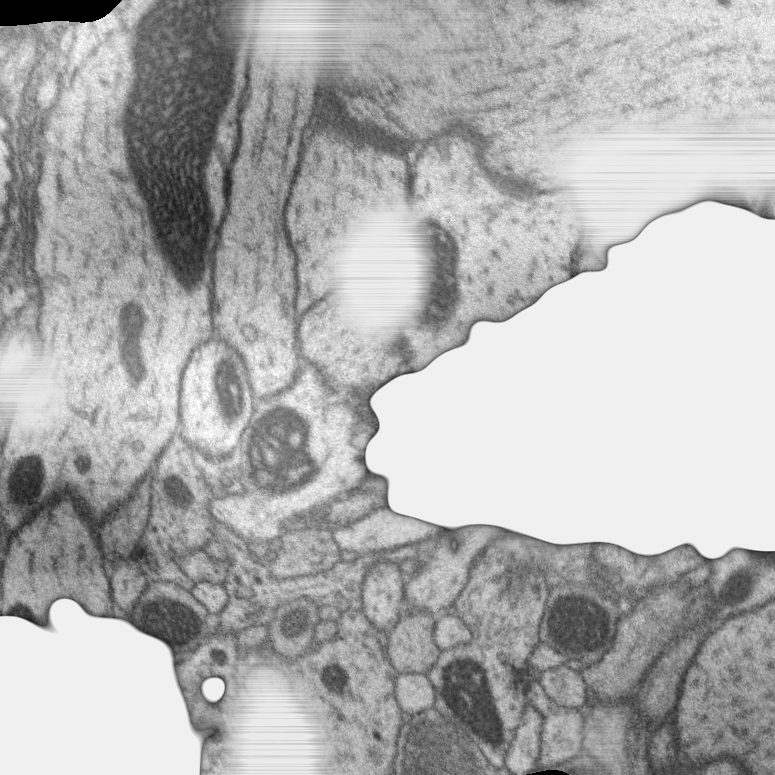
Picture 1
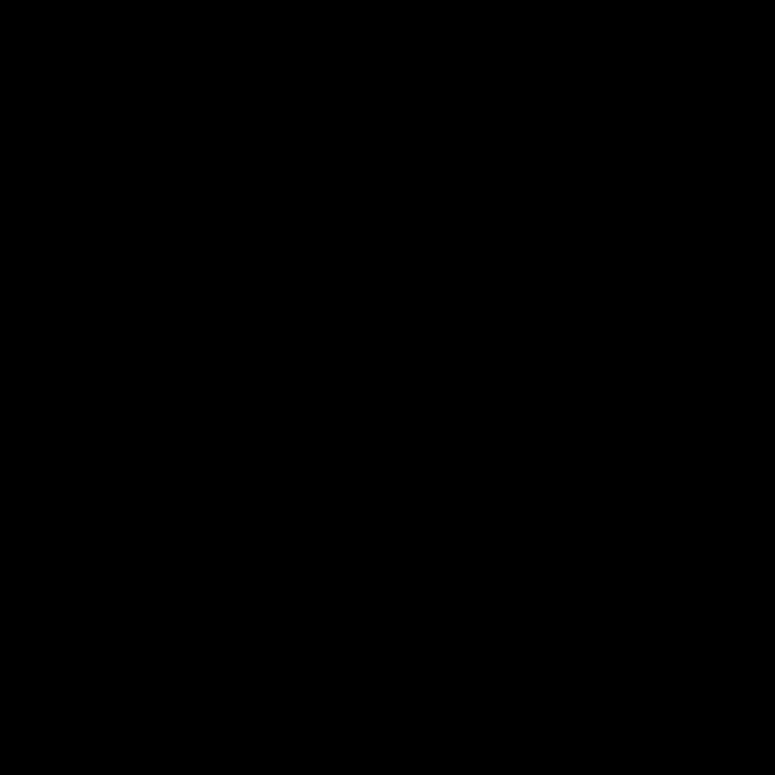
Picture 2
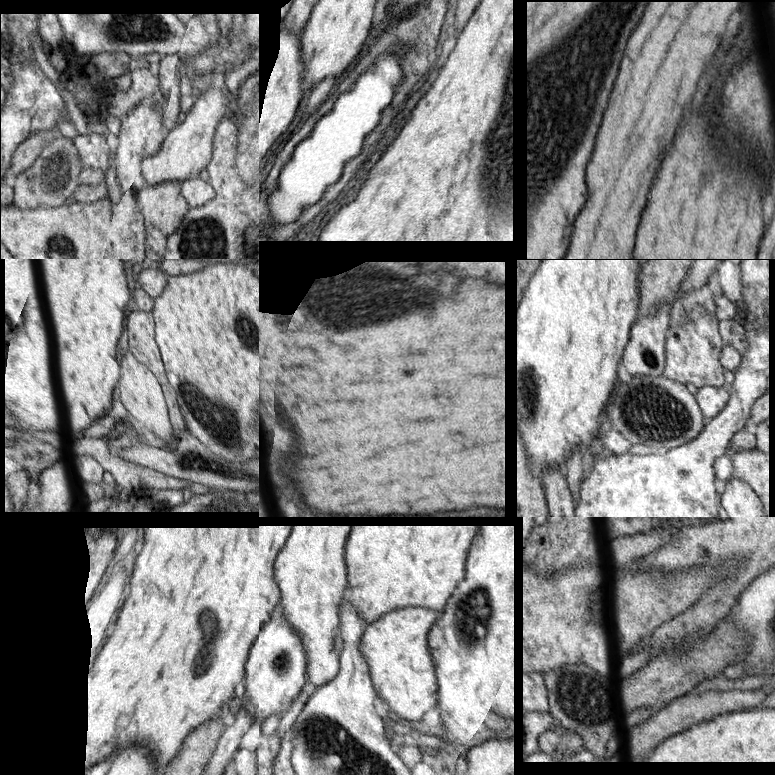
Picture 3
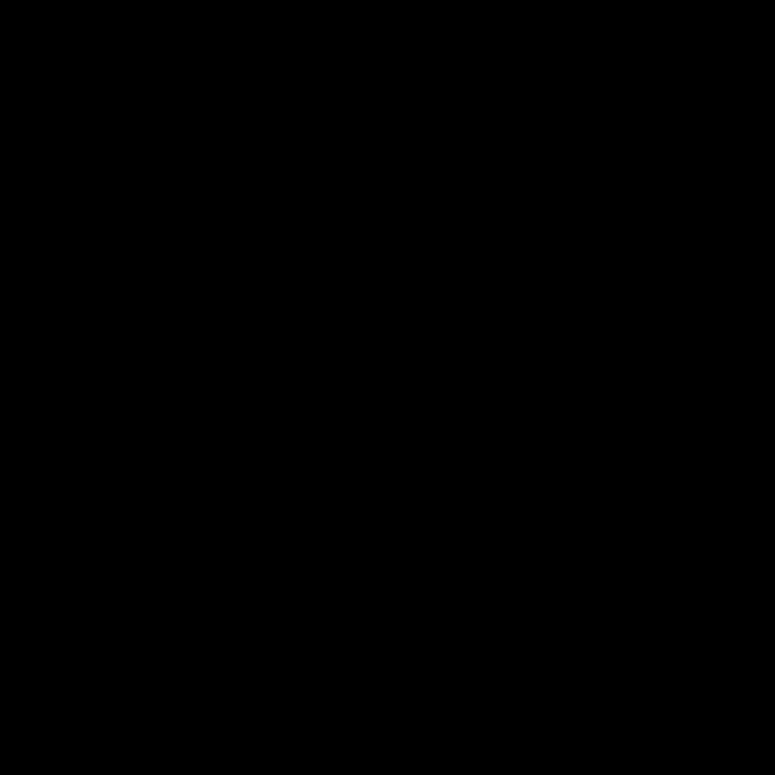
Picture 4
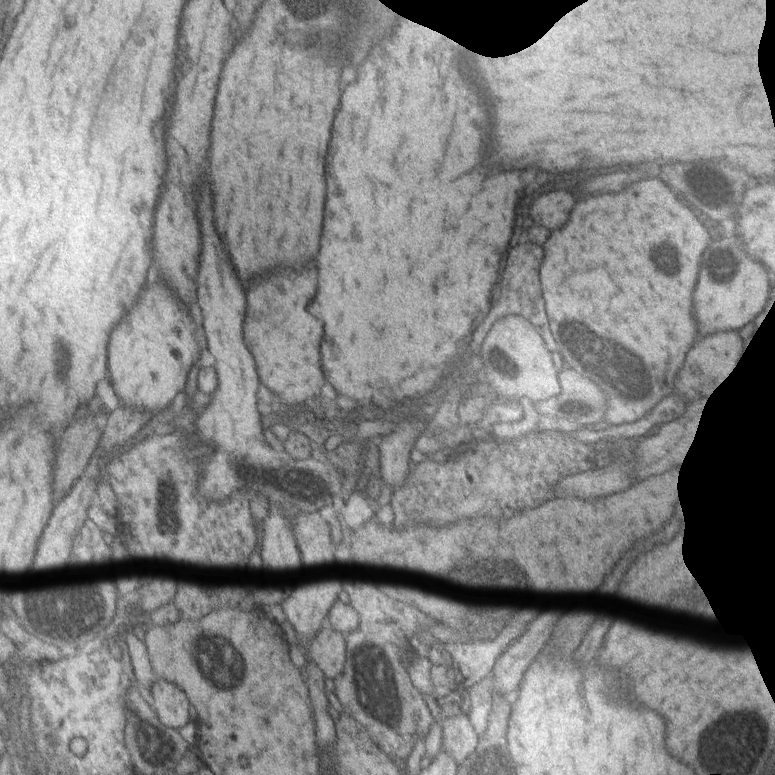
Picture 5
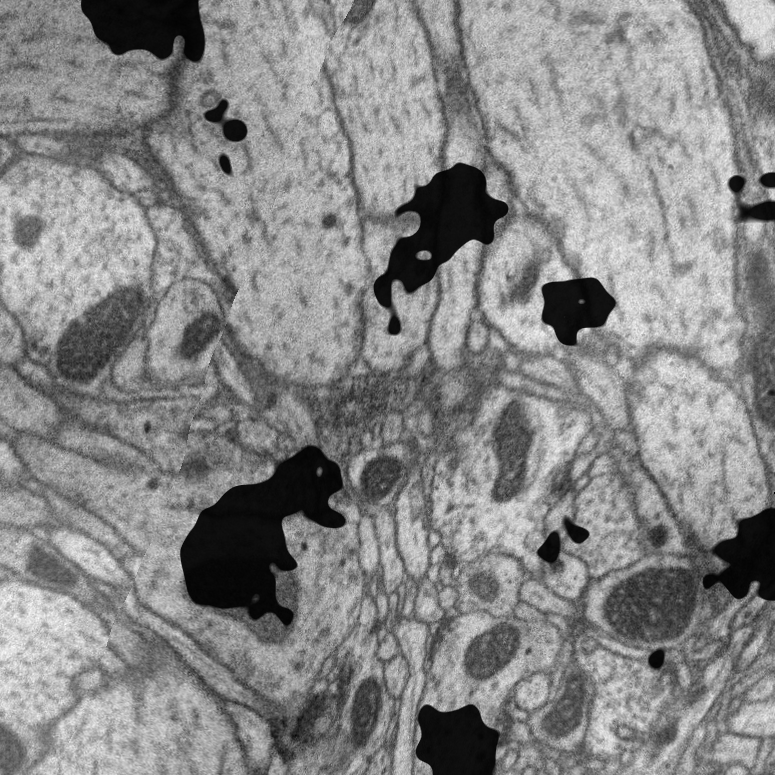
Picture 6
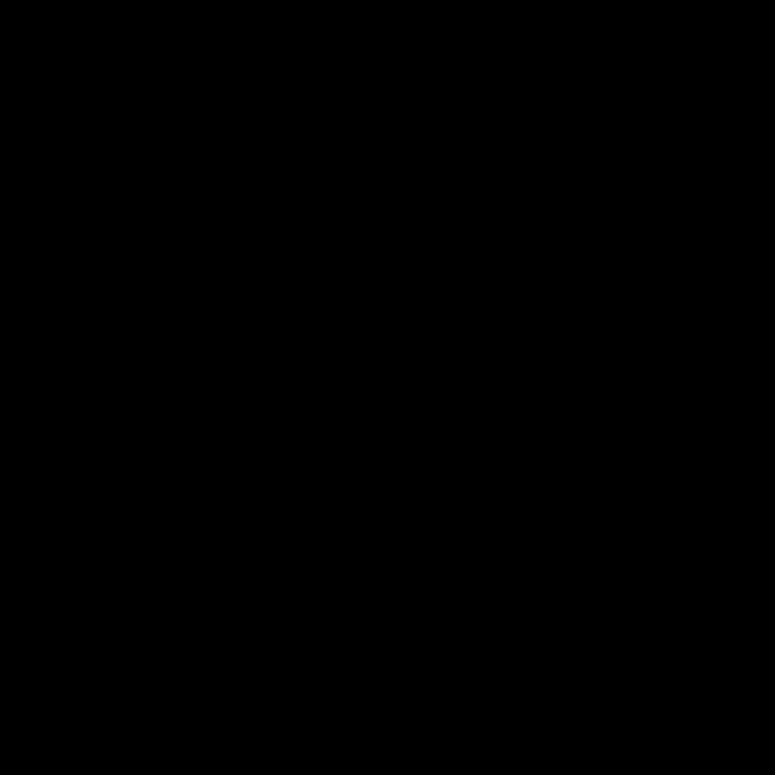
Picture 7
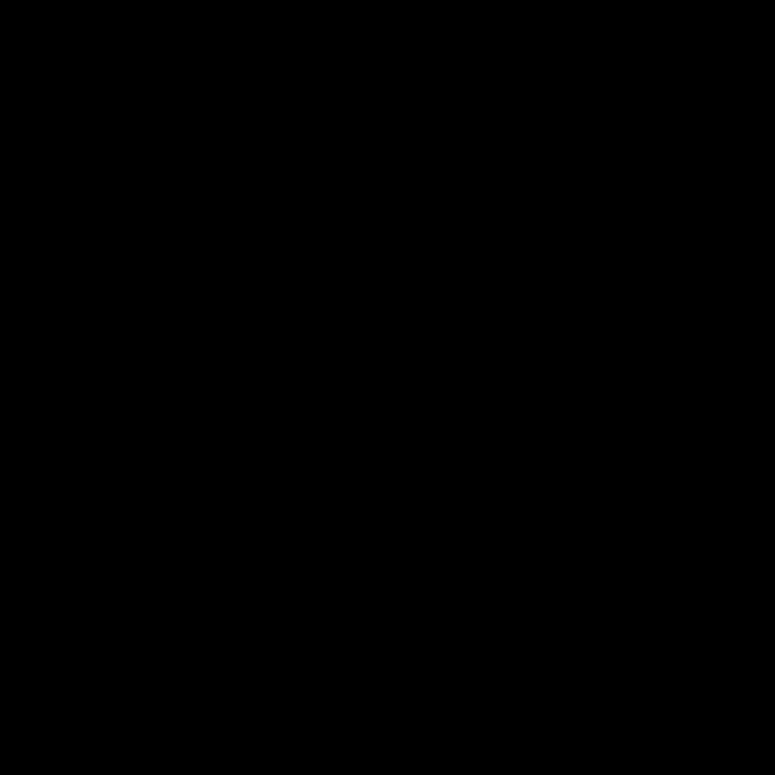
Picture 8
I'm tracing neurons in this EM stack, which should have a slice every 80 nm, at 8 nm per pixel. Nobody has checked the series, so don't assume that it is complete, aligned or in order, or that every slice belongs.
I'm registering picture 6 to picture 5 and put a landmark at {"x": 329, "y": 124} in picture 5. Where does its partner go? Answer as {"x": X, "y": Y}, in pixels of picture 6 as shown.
{"x": 344, "y": 120}

